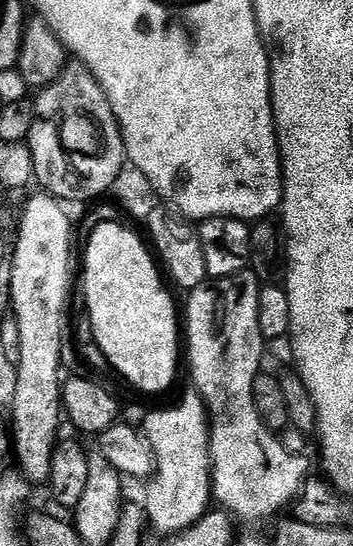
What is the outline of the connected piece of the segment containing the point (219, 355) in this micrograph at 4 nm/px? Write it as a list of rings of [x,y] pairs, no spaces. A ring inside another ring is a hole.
[[[255,270],[240,271],[237,275],[231,275],[225,279],[217,279],[215,281],[206,281],[200,287],[195,287],[187,296],[188,299],[188,327],[186,323],[186,363],[192,366],[192,379],[195,390],[199,391],[204,398],[204,405],[210,420],[210,438],[208,440],[208,449],[212,452],[212,494],[215,502],[221,508],[227,509],[233,516],[236,515],[272,515],[275,511],[280,511],[284,506],[291,504],[296,498],[300,486],[304,483],[306,476],[309,474],[310,468],[308,463],[300,455],[295,455],[292,451],[287,451],[282,444],[279,443],[277,436],[264,424],[258,417],[258,409],[254,405],[254,397],[252,390],[254,389],[254,381],[257,375],[261,374],[260,358],[264,355],[264,347],[266,340],[262,337],[262,333],[258,329],[258,293],[262,286],[262,280],[254,273]]]

